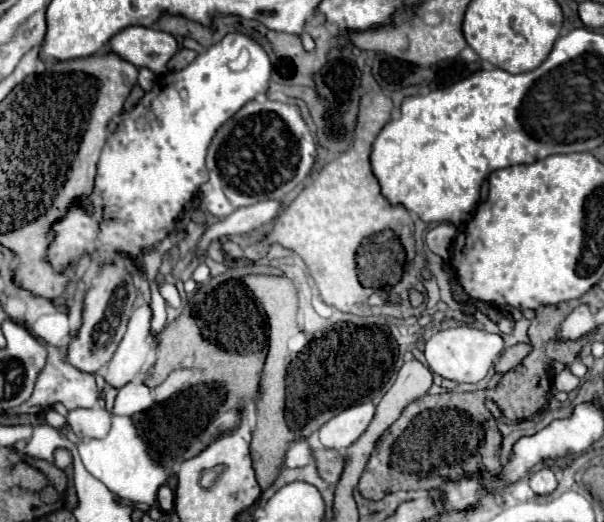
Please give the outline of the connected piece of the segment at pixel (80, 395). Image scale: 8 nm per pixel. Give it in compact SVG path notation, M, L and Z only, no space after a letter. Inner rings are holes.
M59 348L59 358L51 358L51 368L43 368L39 374L29 404L51 408L61 402L67 410L93 408L99 396L95 378L69 366L67 352L63 350L65 348Z

